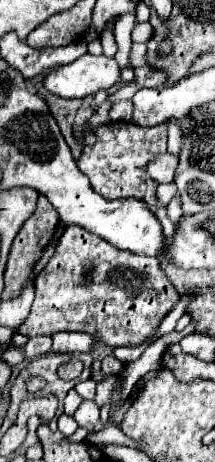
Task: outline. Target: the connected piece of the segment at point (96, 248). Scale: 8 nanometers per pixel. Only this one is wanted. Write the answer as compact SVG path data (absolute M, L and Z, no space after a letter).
M75 224L65 226L55 246L55 254L51 256L49 264L43 268L43 272L35 280L35 288L37 288L35 302L31 306L27 320L17 328L19 334L31 338L31 336L41 336L41 334L55 334L61 330L87 332L87 334L97 334L101 342L107 346L141 344L147 336L155 334L163 316L171 310L173 304L179 302L177 290L169 284L165 272L159 268L159 262L153 256L137 256L125 250L113 248L107 240L97 238L95 234Z

